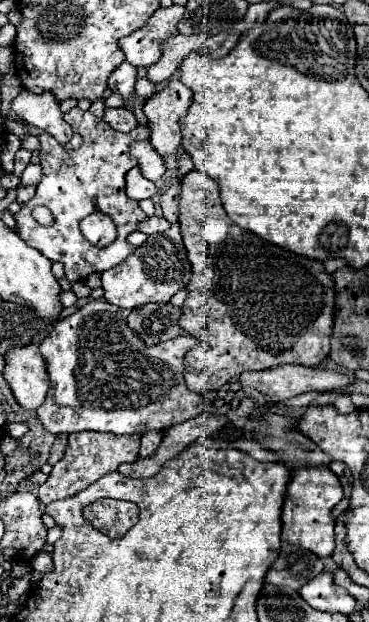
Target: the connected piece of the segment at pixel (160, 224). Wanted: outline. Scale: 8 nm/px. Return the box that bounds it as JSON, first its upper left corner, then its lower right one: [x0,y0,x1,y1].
[138,216,170,234]

